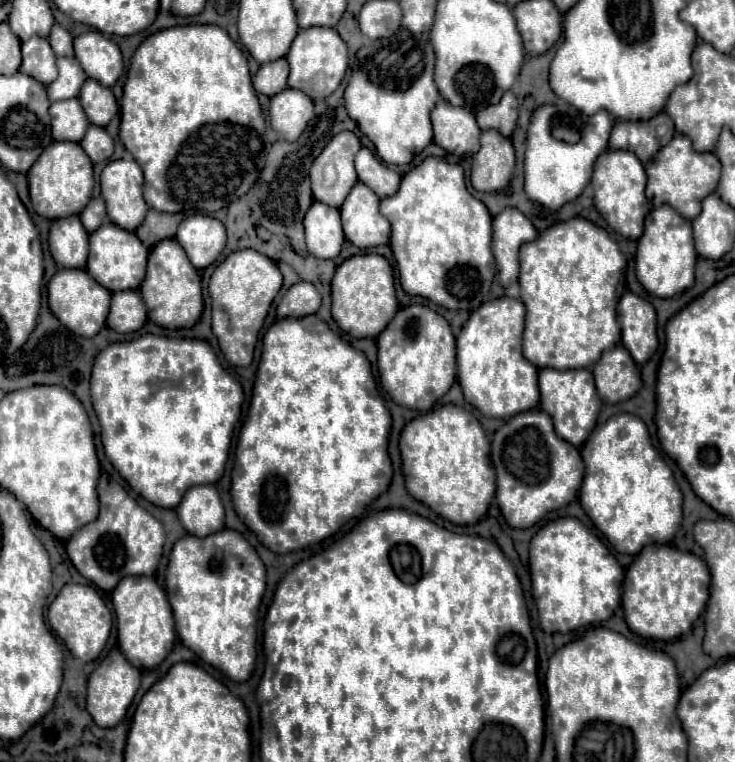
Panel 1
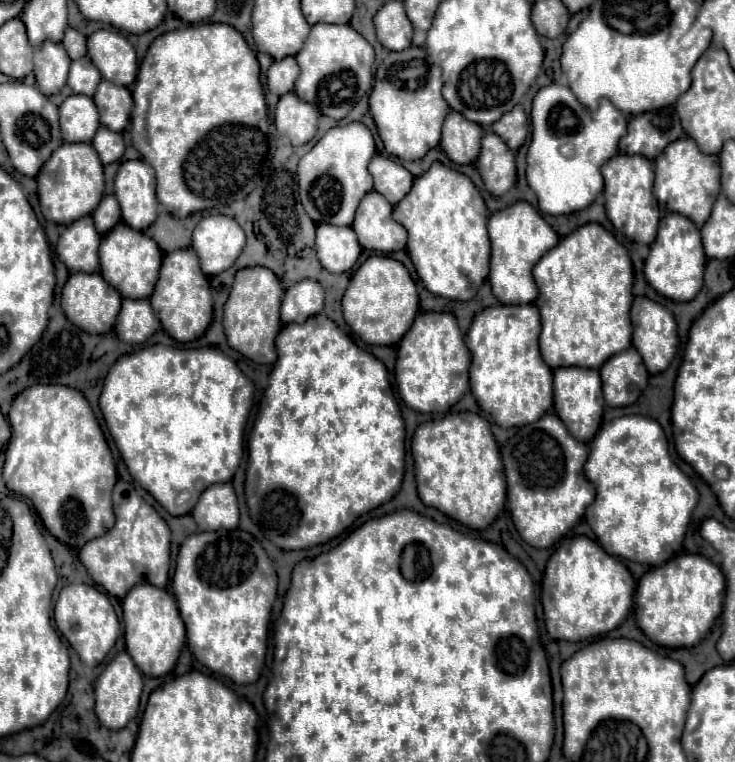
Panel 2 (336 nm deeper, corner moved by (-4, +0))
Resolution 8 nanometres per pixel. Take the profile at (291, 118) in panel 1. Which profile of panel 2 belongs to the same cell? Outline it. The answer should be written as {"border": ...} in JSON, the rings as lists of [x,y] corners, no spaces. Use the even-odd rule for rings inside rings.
{"border":[[[285,93],[275,109],[275,127],[291,145],[303,145],[315,137],[319,115],[313,105],[299,101],[295,93]]]}

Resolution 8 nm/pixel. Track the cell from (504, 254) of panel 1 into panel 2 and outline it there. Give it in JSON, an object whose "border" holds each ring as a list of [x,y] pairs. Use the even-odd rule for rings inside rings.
{"border":[[[519,201],[507,209],[501,209],[489,217],[489,239],[491,239],[491,273],[489,283],[493,295],[505,305],[533,303],[537,287],[531,275],[533,265],[557,245],[559,235],[545,223],[545,219],[527,203]]]}

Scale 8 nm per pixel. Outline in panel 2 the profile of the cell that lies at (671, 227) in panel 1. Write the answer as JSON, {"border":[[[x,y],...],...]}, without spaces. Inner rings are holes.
{"border":[[[667,213],[659,223],[657,237],[651,245],[649,257],[645,259],[643,271],[649,285],[657,293],[673,301],[691,301],[703,285],[703,269],[705,269],[705,253],[701,247],[697,225],[679,213]]]}

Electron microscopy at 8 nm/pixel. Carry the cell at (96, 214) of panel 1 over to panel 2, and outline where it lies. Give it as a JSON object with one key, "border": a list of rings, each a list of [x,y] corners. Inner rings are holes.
{"border":[[[105,195],[103,201],[97,205],[97,209],[95,209],[95,213],[91,217],[95,221],[95,229],[101,235],[107,233],[111,227],[115,227],[121,221],[119,203],[115,201],[115,195]]]}

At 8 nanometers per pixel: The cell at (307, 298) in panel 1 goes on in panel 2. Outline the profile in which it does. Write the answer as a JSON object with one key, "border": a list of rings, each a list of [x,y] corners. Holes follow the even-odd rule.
{"border":[[[299,281],[285,291],[281,303],[283,323],[303,323],[323,309],[323,287],[317,281]]]}

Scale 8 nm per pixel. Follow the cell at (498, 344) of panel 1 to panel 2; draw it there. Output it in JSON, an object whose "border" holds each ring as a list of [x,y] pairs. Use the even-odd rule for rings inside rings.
{"border":[[[493,305],[475,315],[467,347],[471,351],[471,393],[479,407],[503,429],[537,421],[553,407],[553,371],[539,355],[539,309],[535,305]]]}

